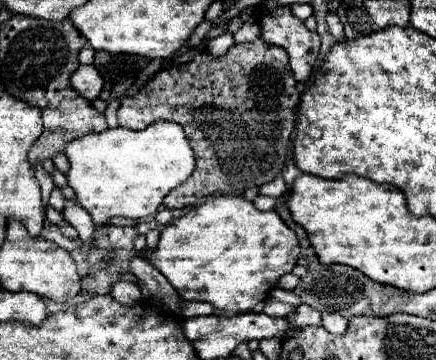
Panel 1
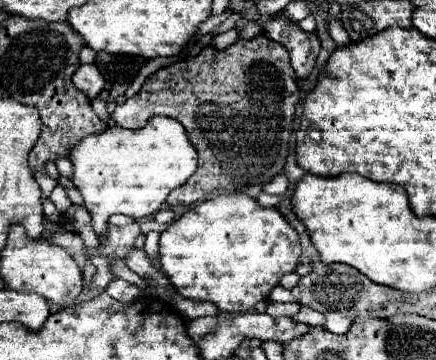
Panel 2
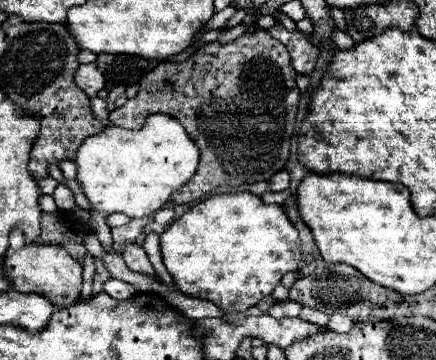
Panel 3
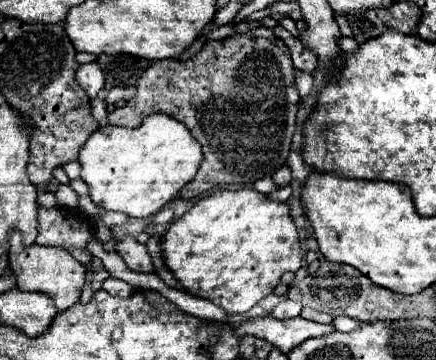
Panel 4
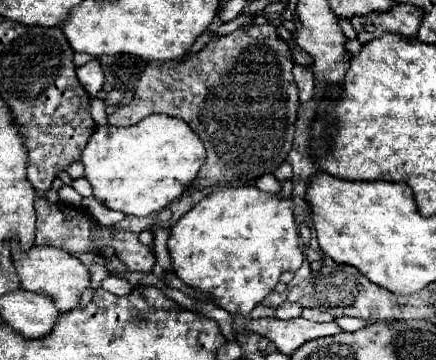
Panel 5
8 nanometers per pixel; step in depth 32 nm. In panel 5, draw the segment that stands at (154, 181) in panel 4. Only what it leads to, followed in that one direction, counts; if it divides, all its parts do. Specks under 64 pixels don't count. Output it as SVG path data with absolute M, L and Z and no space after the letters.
M150 114L128 128L118 128L110 124L98 126L96 132L90 136L86 148L82 150L82 162L86 166L84 178L92 184L94 196L110 210L120 210L134 216L148 216L152 212L160 212L170 202L186 194L190 184L196 180L200 168L204 166L204 160L206 150L196 132L188 124L184 124L184 120L166 114Z

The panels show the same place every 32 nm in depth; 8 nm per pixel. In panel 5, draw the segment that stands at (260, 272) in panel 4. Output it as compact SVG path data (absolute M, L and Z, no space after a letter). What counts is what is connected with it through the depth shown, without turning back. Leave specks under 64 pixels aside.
M222 186L220 190L202 198L190 212L186 212L170 230L168 252L172 256L174 272L188 286L212 294L216 304L230 314L248 316L256 304L268 296L282 272L296 272L304 254L300 250L298 226L294 222L294 200L292 196L282 196L280 192L264 192L256 186Z

